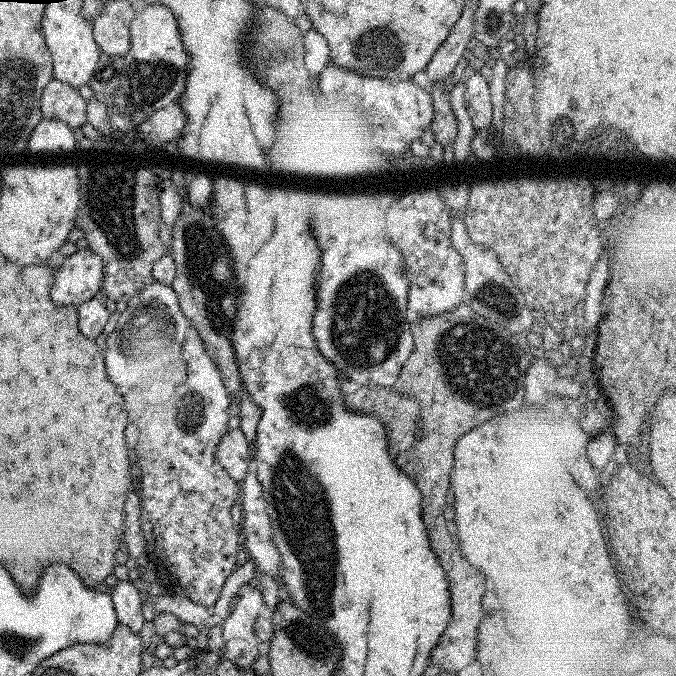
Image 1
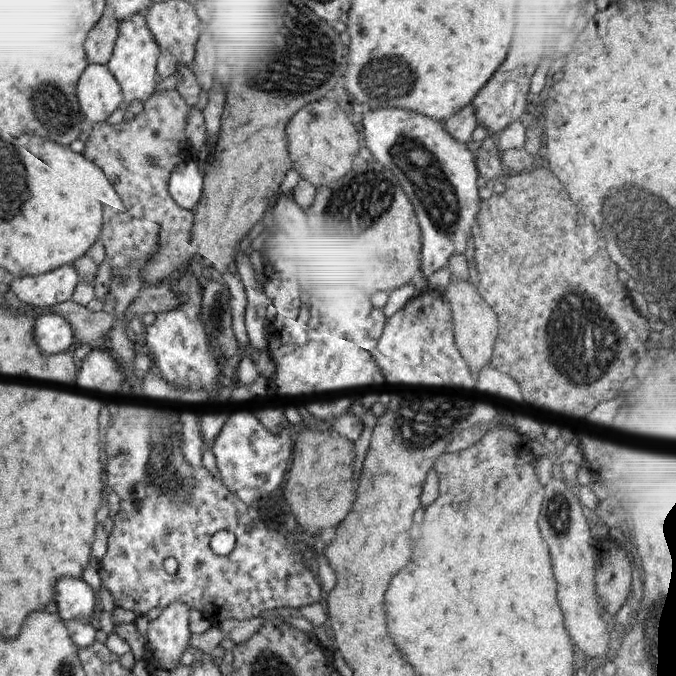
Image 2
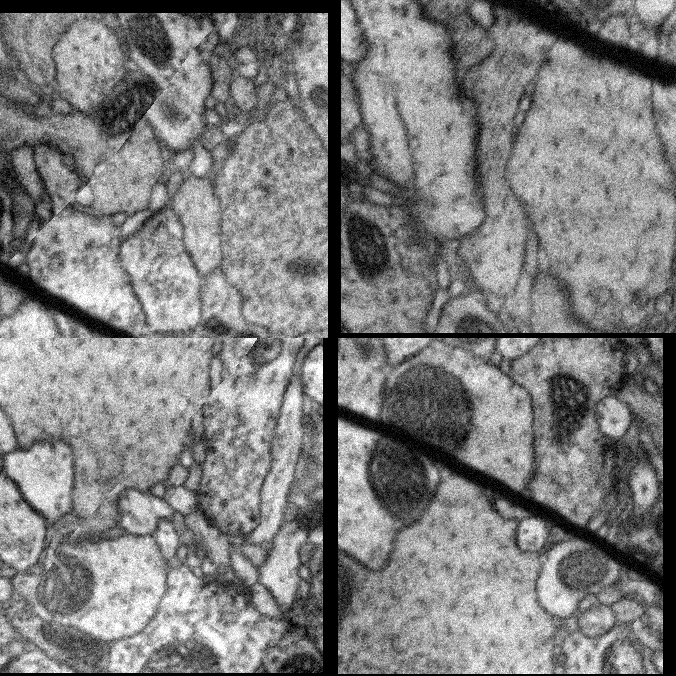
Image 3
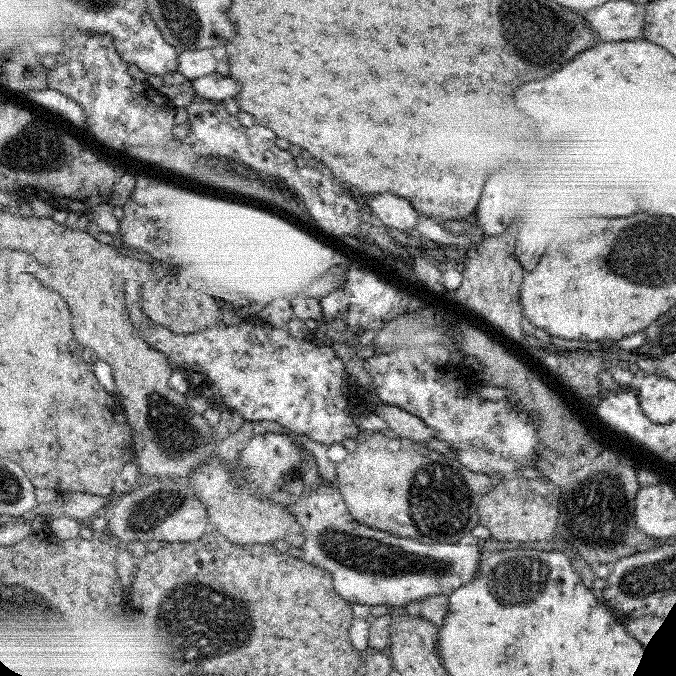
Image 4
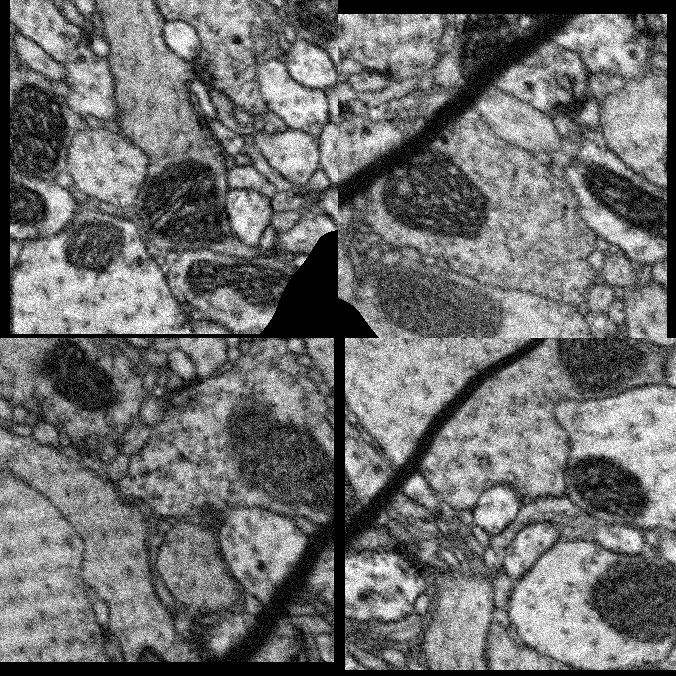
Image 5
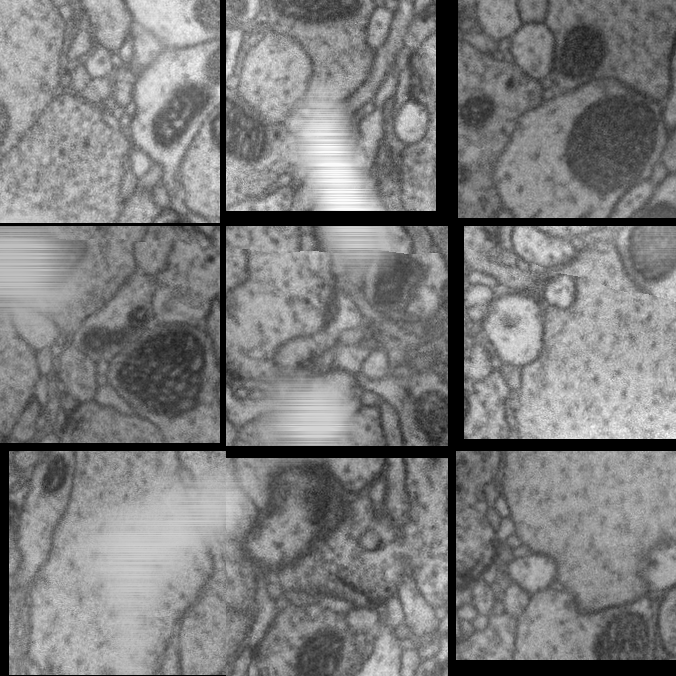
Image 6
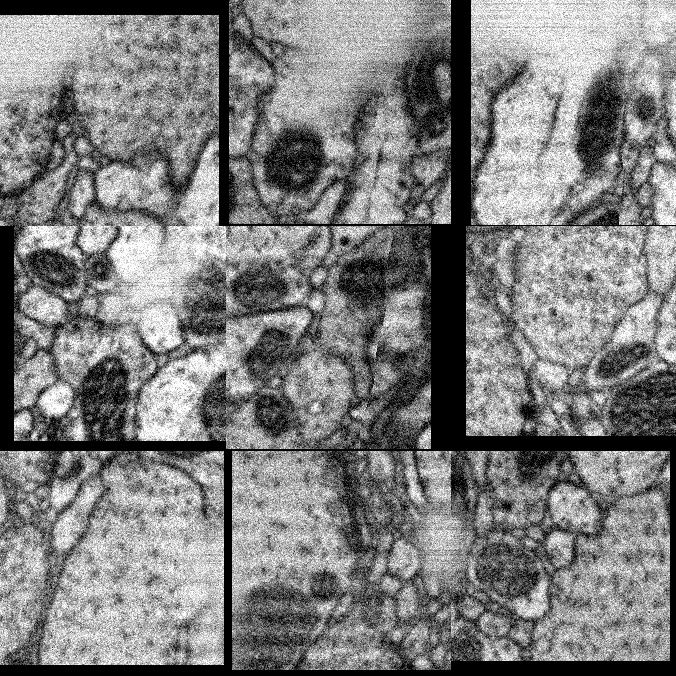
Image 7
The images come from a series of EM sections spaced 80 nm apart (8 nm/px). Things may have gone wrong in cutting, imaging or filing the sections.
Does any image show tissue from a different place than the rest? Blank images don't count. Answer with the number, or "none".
none

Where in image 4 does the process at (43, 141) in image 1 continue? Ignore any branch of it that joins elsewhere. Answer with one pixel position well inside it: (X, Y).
(663, 399)

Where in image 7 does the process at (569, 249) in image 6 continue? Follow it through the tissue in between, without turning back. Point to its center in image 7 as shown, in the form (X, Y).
(572, 507)

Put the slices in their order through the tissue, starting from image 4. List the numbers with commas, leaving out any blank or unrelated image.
4, 5, 2, 6, 3, 7, 1

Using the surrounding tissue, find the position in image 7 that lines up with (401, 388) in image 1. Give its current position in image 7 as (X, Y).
(266, 218)

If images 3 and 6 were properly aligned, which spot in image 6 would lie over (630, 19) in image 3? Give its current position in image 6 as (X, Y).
(70, 351)

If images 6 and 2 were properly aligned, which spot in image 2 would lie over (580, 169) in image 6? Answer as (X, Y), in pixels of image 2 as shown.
(9, 200)

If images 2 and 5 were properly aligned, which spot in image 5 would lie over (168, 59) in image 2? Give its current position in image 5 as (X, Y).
(276, 127)

